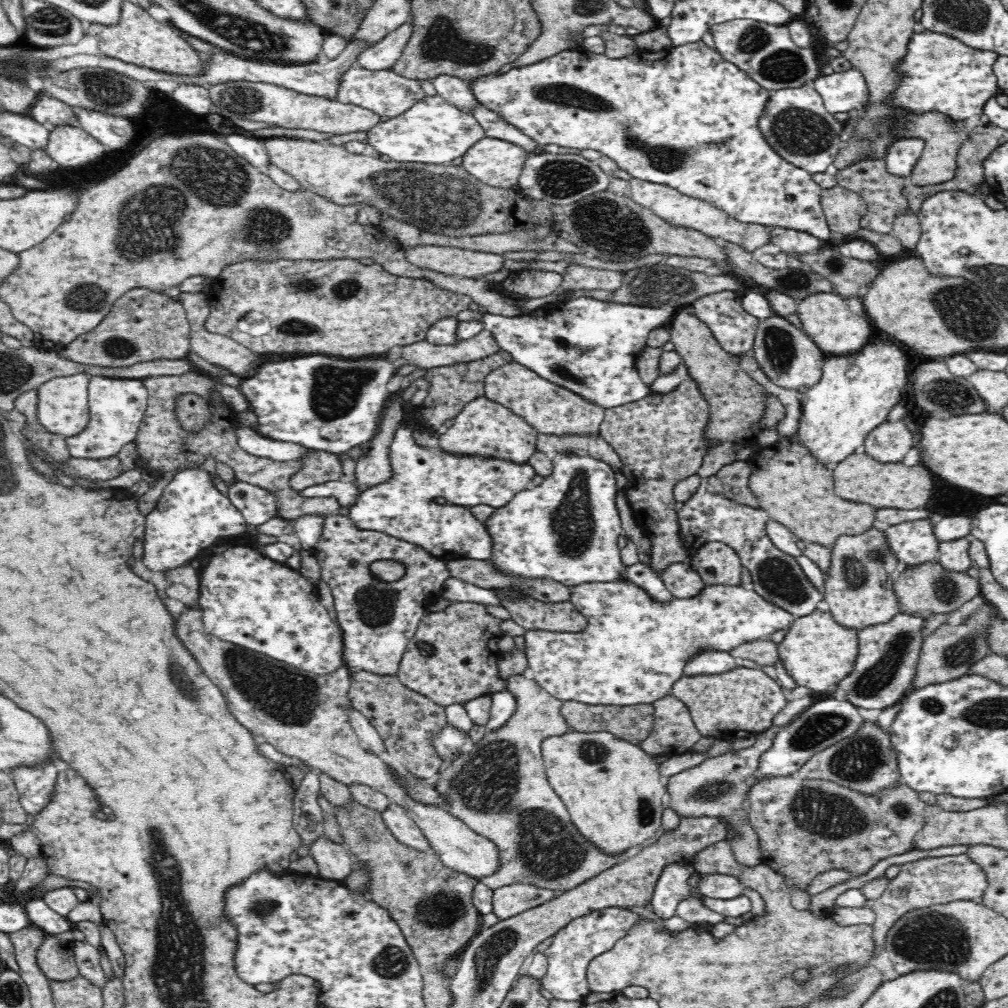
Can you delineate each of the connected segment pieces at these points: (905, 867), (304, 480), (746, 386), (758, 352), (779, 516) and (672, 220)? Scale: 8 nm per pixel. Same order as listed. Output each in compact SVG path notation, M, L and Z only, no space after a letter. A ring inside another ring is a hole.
M966 853L942 857L927 857L900 865L899 873L889 880L880 899L870 901L875 912L873 926L874 950L872 959L884 951L885 940L892 925L908 911L934 904L950 904L958 900L981 903L987 887L984 871Z
M312 449L310 456L302 458L302 468L290 478L291 487L296 491L330 481L339 481L342 467L336 454Z
M690 307L675 310L668 329L671 338L669 341L675 345L675 351L686 365L689 379L696 381L710 408L704 428L704 435L710 441L710 446L697 472L698 476L705 479L736 461L735 452L756 440L762 431L762 428L757 428L757 422L766 412L765 398L768 392L736 362L737 356L731 355L720 346L712 331L694 315Z
M778 314L759 320L753 350L760 369L780 387L798 389L800 386L806 386L810 388L816 385L822 376L826 353L803 329L797 328Z
M797 434L781 436L778 441L761 449L757 448L748 460L747 466L750 467L748 479L749 489L758 499L759 507L768 513L768 516L783 524L790 529L798 538L806 543L830 546L842 535L862 534L866 529L872 527L875 519L875 508L866 503L844 500L835 493L833 481L833 469L823 465L800 443Z
M633 178L628 182L630 185L630 193L633 194L632 200L636 201L643 208L652 209L658 217L663 218L670 224L691 228L703 232L709 237L723 238L726 241L740 245L743 249L750 252L764 246L764 244L770 241L769 226L740 222L734 217L726 215L718 208L711 206L710 203L682 195L679 190L664 186L663 184L647 183L646 180Z

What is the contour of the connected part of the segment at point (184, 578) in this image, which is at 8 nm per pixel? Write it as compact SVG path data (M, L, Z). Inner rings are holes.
M189 564L164 571L168 596L184 603L186 607L198 609L199 573L200 570L190 567Z

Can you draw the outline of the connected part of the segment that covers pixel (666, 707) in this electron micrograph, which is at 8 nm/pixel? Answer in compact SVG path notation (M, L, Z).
M666 695L653 702L654 726L639 745L648 755L656 757L680 756L692 751L702 738L689 708L674 695Z

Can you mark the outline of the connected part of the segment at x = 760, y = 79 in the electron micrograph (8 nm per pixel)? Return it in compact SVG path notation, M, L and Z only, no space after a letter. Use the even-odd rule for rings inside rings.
M736 19L707 28L712 34L714 46L724 60L741 68L762 88L775 92L778 89L800 88L805 82L818 78L818 66L810 47L800 48L792 39L787 25L766 24L758 20Z

